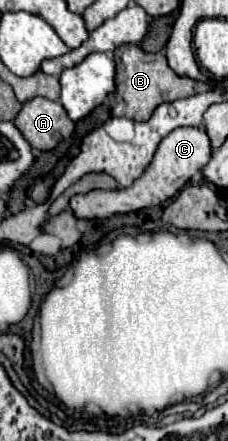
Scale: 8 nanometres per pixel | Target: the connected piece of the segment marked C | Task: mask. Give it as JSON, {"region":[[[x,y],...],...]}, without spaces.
{"region":[[[177,127],[169,135],[163,137],[149,167],[131,187],[113,189],[113,191],[95,189],[85,195],[75,195],[69,201],[69,209],[73,211],[77,219],[107,219],[115,213],[131,213],[131,211],[139,211],[145,207],[161,205],[167,199],[171,199],[175,193],[179,193],[183,185],[191,179],[191,175],[209,163],[209,157],[211,157],[211,143],[203,129]]]}

